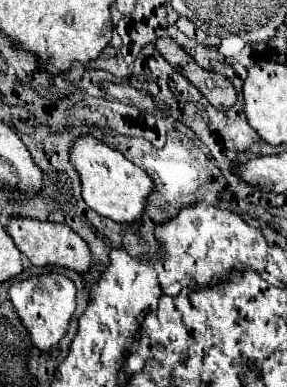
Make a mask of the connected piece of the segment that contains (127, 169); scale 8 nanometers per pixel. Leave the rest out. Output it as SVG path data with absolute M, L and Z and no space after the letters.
M81 135L73 141L69 149L69 163L79 173L83 201L93 211L121 223L139 221L137 217L143 215L145 197L153 191L153 181L143 169L133 165L119 151L107 147L103 141L97 141L93 135Z

